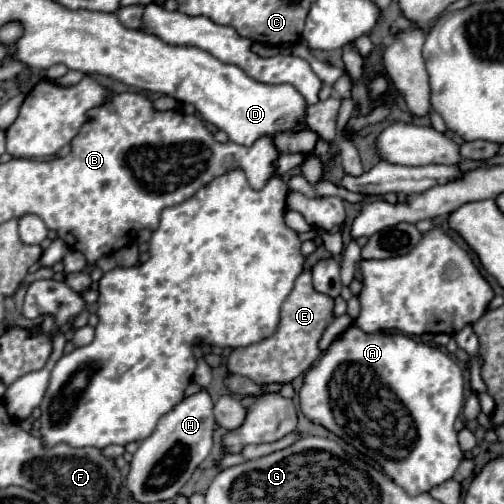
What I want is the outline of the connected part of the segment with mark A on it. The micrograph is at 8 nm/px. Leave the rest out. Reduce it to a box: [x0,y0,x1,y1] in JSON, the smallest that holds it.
[300,325,464,495]

